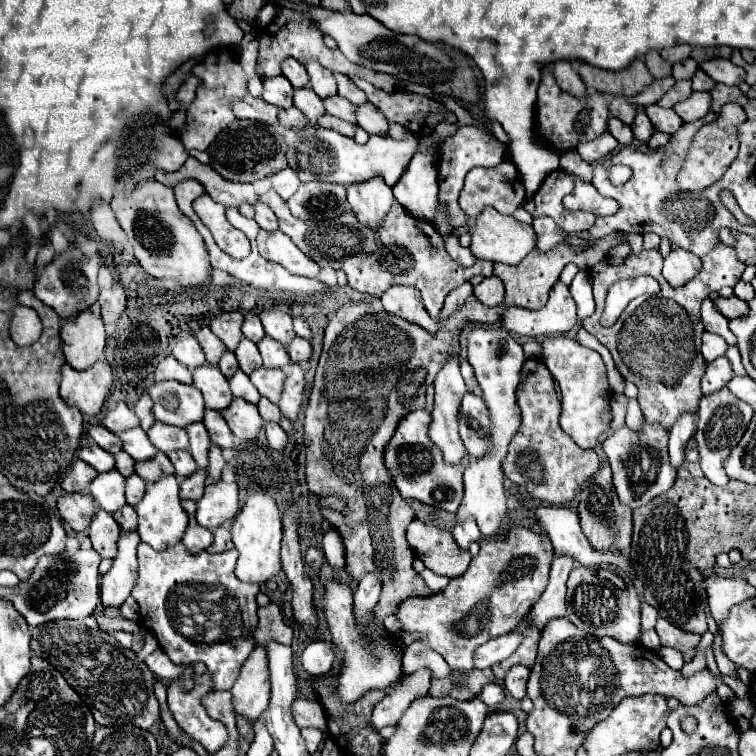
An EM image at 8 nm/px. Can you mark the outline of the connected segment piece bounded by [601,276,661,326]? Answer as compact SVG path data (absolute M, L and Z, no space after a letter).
M635 276L635 278L625 278L625 280L615 282L607 292L605 312L601 316L601 324L613 326L633 298L644 294L650 296L659 294L659 288L661 286L653 276Z

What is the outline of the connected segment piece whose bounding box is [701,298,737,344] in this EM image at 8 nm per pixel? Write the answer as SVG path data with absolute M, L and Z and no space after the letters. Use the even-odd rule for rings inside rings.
M705 298L703 306L701 306L701 322L703 322L707 332L723 336L727 340L727 344L735 344L737 342L733 332L729 330L729 320L715 308L715 304L709 298Z

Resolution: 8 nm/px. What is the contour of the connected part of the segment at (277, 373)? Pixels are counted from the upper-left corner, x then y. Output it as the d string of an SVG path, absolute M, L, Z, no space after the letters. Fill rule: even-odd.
M257 368L249 374L253 386L259 390L261 396L269 398L271 402L279 402L281 390L283 390L283 376L285 372L281 368Z

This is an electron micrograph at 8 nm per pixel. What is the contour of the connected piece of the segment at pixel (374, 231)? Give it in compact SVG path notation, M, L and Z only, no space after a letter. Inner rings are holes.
M273 190L265 192L261 196L263 202L269 204L273 212L277 212L279 218L279 230L287 234L299 250L303 250L311 260L315 260L319 266L329 266L335 270L343 270L347 274L349 286L371 294L381 296L389 286L393 284L405 284L415 286L421 292L423 304L431 318L439 318L443 310L445 296L463 284L465 280L483 274L493 276L493 262L489 260L477 260L473 268L463 268L455 264L445 248L439 232L433 224L411 216L401 204L393 204L393 208L387 212L379 228L367 228L361 224L351 210L345 210L343 216L337 216L333 220L325 222L303 222L299 218L293 218L283 198L279 198Z

